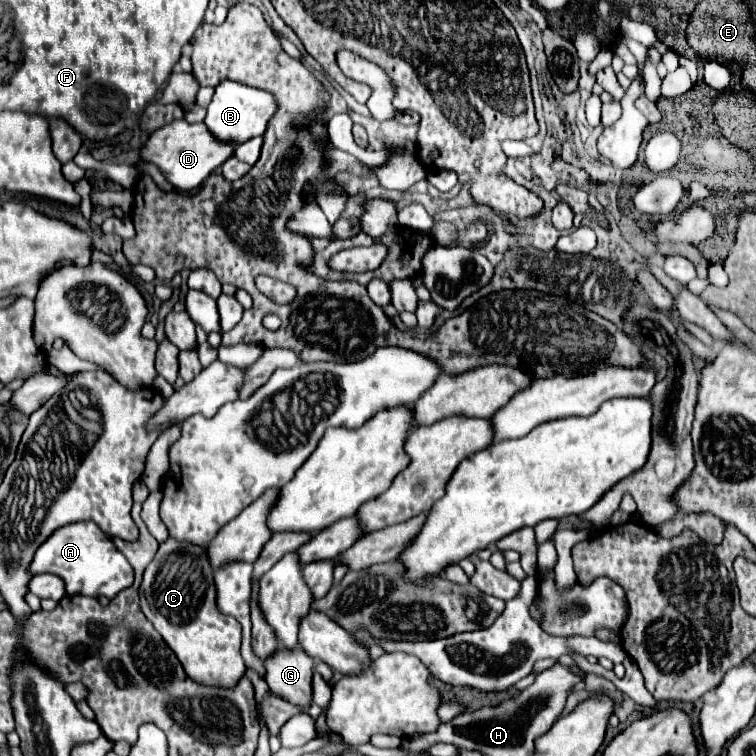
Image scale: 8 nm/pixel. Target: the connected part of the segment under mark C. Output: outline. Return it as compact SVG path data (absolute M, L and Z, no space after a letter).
M167 538L159 544L153 562L143 574L143 584L139 588L141 610L175 652L191 680L217 688L231 688L247 670L239 652L241 624L237 624L233 616L225 616L217 610L213 588L213 570L205 548Z

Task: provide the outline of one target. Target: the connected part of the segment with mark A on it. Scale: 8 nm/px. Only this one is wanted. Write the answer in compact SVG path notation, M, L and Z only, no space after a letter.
M75 522L55 530L35 552L33 574L51 572L63 578L67 594L83 594L83 596L107 596L113 598L121 590L133 584L133 568L127 558L113 546L109 536L101 532L101 528L93 522Z

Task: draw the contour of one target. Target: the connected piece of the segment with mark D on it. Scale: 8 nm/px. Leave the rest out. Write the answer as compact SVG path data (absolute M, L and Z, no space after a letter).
M173 120L149 134L147 142L139 150L139 158L143 162L155 164L163 172L167 182L177 190L189 192L201 186L203 180L233 154L233 150L235 148L231 144L215 140L203 122L189 124L187 120Z

